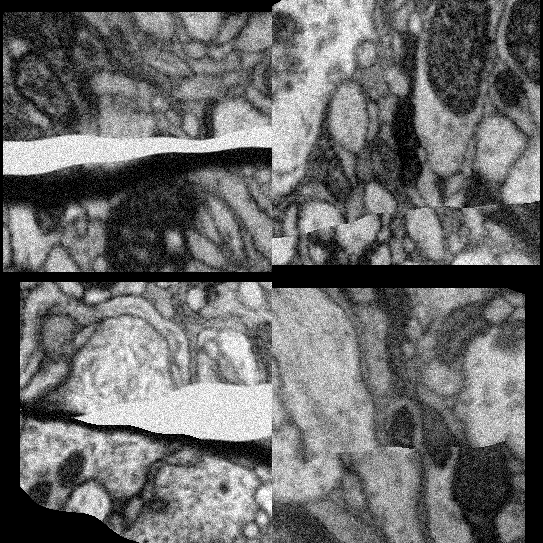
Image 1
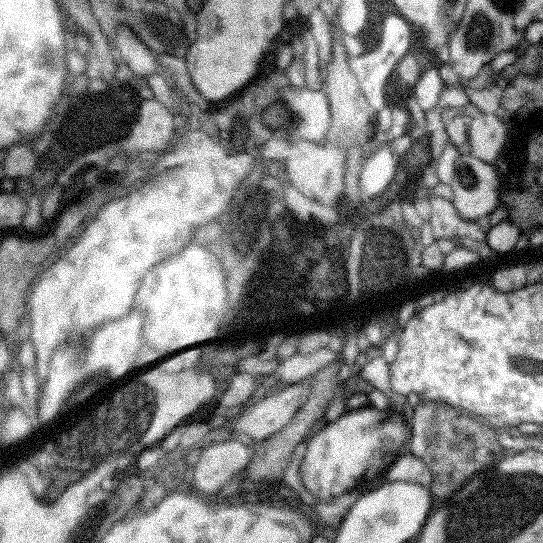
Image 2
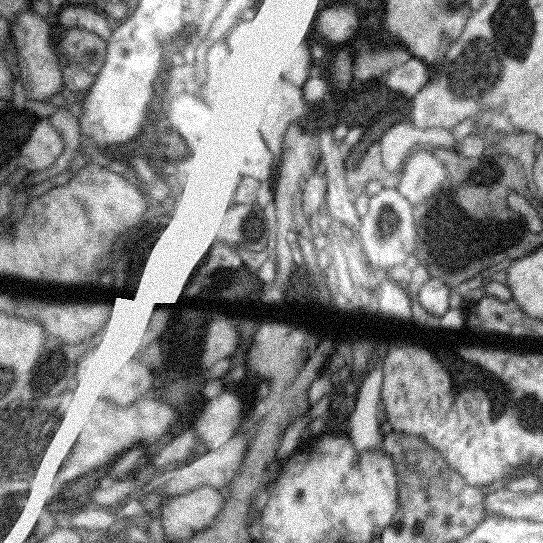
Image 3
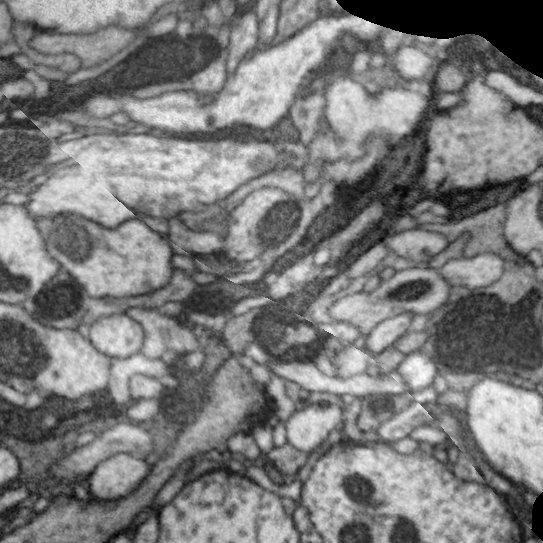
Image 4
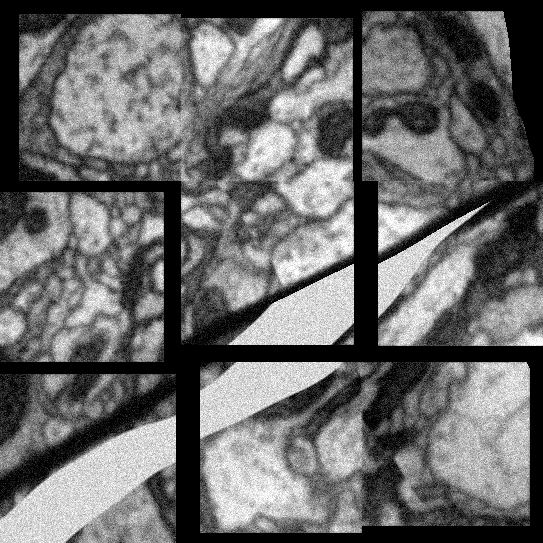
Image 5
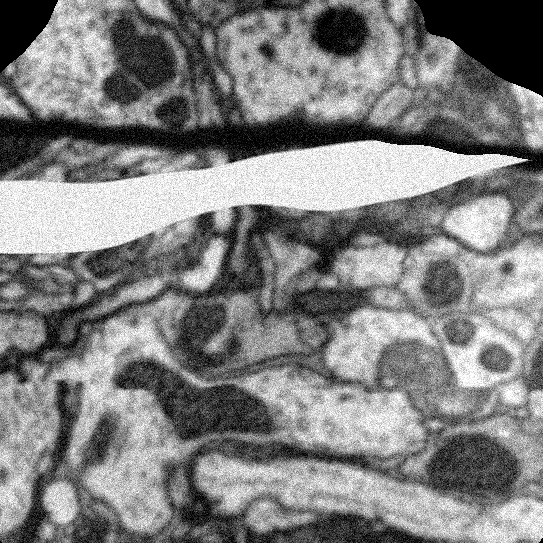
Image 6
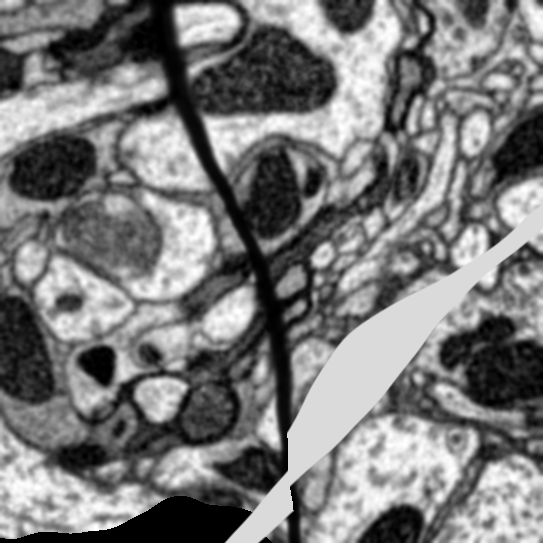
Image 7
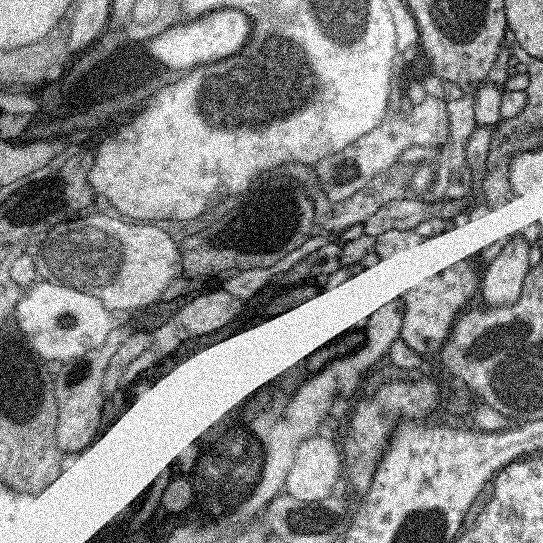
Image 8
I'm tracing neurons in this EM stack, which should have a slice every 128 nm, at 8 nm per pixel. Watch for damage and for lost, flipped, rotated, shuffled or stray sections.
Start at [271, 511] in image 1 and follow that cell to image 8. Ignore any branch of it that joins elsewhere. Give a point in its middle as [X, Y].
[503, 282]

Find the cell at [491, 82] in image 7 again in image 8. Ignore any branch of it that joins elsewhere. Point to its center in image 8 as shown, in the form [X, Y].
[520, 82]

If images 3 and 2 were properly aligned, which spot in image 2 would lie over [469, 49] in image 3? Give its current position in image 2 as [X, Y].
[468, 14]

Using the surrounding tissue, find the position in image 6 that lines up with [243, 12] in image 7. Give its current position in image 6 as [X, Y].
[191, 467]

